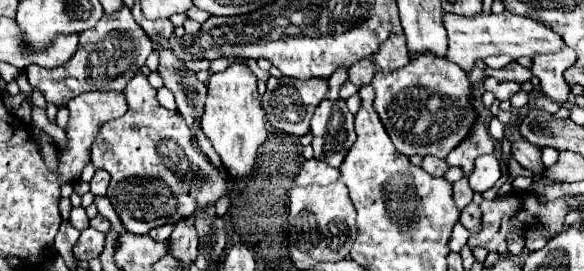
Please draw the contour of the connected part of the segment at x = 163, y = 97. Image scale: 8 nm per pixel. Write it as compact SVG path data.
M166 87L157 90L157 100L160 105L170 110L177 110L176 102L173 93Z

